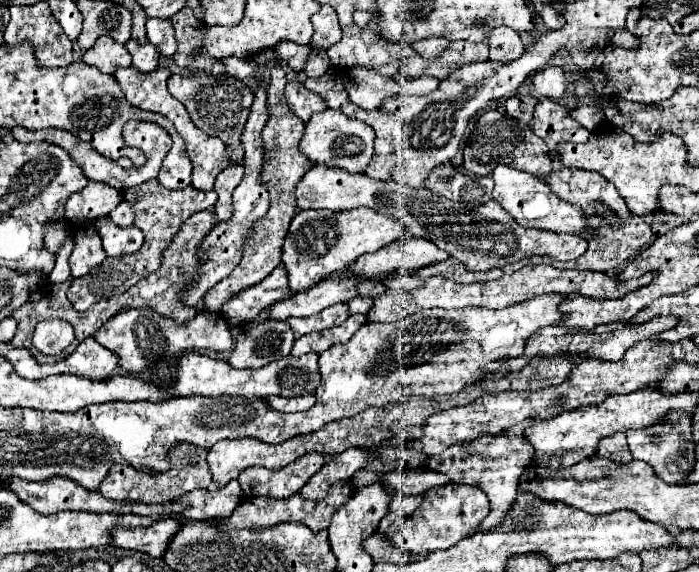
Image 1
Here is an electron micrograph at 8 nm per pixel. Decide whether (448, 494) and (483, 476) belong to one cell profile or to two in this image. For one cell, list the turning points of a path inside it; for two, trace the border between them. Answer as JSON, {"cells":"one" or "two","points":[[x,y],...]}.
{"cells":"two","points":[[449,483],[469,483],[479,486],[488,496],[490,513],[480,522],[480,525],[475,529],[475,533]]}

